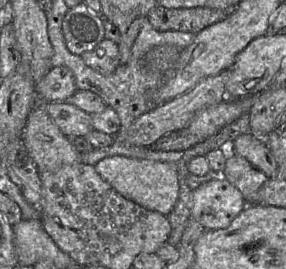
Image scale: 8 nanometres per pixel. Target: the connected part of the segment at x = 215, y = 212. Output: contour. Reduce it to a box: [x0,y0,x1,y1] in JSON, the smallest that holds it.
[190,176,247,230]

